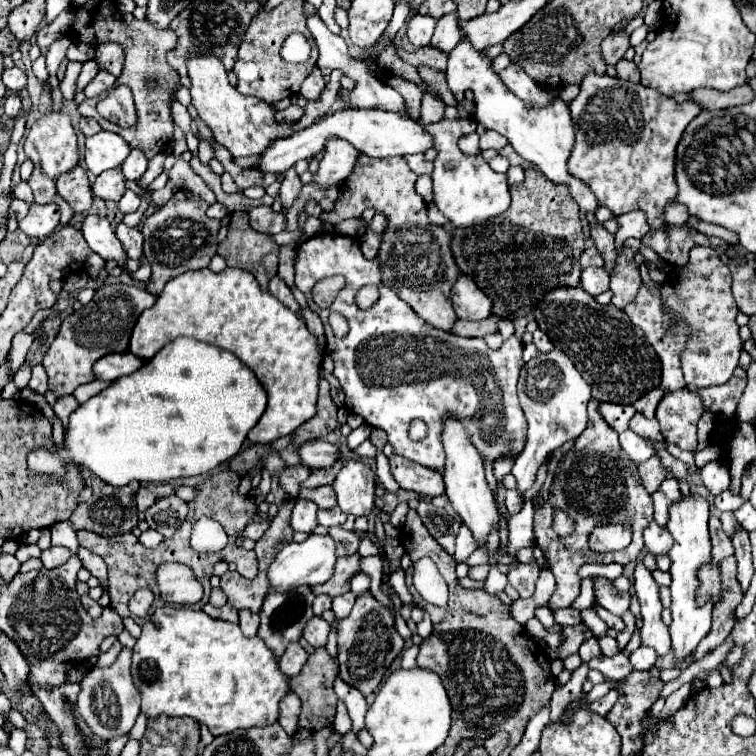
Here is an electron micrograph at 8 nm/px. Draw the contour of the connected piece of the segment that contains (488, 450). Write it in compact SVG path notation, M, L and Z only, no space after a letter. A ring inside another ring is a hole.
M320 232L308 242L298 246L296 254L296 286L304 292L308 298L308 304L312 302L312 286L328 276L342 274L346 278L346 286L334 300L334 304L328 310L320 310L318 316L324 322L326 330L326 352L334 360L334 376L338 378L344 394L346 394L346 408L354 414L360 414L366 424L374 428L382 428L388 434L388 442L394 446L396 454L418 462L426 468L440 468L444 466L444 448L442 448L442 414L450 410L460 422L464 422L466 430L472 436L474 446L482 454L484 460L496 460L500 456L518 456L524 448L524 438L526 438L526 418L520 408L520 400L516 394L516 384L518 384L518 374L520 368L524 366L522 360L522 348L524 344L512 336L502 344L498 350L490 350L482 338L462 338L452 332L436 330L426 320L416 316L416 312L402 302L394 290L388 286L382 286L380 282L380 268L378 260L366 260L360 252L360 246L354 238L350 236L340 236L336 232ZM366 284L376 284L380 288L380 300L370 308L370 310L360 310L354 302L356 292L366 286ZM330 312L340 312L346 316L350 332L344 338L336 338L330 324L328 324L328 314ZM412 420L422 420L428 428L426 436L422 440L410 440L408 428Z

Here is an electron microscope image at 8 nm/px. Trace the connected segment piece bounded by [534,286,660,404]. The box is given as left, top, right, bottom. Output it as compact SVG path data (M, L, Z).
M554 288L544 294L534 310L538 328L548 334L592 386L592 398L614 404L634 404L640 396L660 386L660 360L648 344L644 332L612 304L600 306L594 296L576 288Z

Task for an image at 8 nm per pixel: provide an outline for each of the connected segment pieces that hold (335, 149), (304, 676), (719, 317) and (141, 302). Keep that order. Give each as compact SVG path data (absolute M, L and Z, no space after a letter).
M332 138L326 144L326 152L320 162L320 172L314 176L311 172L306 171L300 176L300 180L302 180L302 184L316 182L320 186L340 184L350 176L356 160L358 160L358 150L352 144L348 144L346 140L340 140L340 138Z
M322 646L322 648L316 648L314 654L310 654L310 658L306 660L304 668L300 670L298 676L290 678L290 688L292 692L296 692L302 700L302 710L300 710L300 728L306 728L310 732L318 732L322 730L324 726L332 724L334 722L334 714L336 714L336 702L338 702L338 696L334 694L332 686L334 686L334 680L338 676L338 664L336 664L336 658L328 654L328 650Z
M696 246L690 250L690 260L686 266L682 268L674 268L668 276L666 276L666 284L662 286L662 300L664 304L672 310L672 314L676 318L682 318L688 322L692 336L688 342L686 352L682 354L682 372L686 378L686 384L692 390L698 388L708 388L708 386L718 386L718 384L726 384L728 378L732 376L734 368L738 366L738 356L742 352L742 340L738 334L738 324L736 324L736 314L738 314L738 306L732 298L730 292L730 270L728 266L720 260L718 252L714 248L708 246Z
M106 284L102 288L96 290L94 298L90 300L88 306L82 306L80 310L76 310L74 314L70 314L68 318L64 318L62 326L60 326L60 334L56 336L56 340L50 344L50 350L46 352L44 356L44 370L48 374L48 388L54 392L56 398L62 398L62 396L68 396L72 394L80 384L88 384L94 378L94 372L92 372L92 366L96 364L96 360L100 360L102 356L106 354L112 354L112 352L126 352L128 350L128 344L130 344L130 336L132 336L132 328L138 320L138 316L146 310L146 308L152 308L156 302L156 296L142 290L142 288L136 288L136 286L130 286L130 284Z

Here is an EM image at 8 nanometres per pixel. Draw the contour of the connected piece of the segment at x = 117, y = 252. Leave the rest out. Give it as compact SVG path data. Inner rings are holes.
M86 214L82 220L82 234L92 252L100 254L104 260L116 260L120 268L124 268L124 262L128 256L124 254L114 230L110 228L110 222L106 218L100 218L96 214Z

